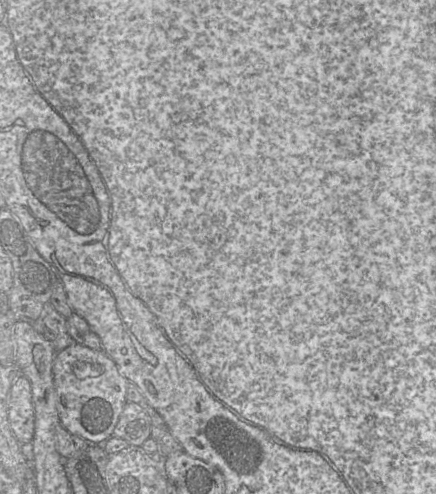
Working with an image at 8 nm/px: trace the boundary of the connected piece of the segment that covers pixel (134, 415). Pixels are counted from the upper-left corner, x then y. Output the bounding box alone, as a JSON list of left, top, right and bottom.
[113,402,151,447]

